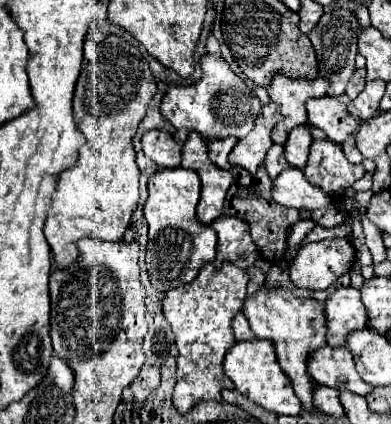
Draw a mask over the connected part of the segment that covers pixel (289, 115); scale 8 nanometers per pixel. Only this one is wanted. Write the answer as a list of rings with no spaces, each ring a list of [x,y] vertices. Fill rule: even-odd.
[[[276,75],[268,87],[270,99],[278,105],[280,113],[284,115],[284,121],[276,127],[278,129],[278,141],[284,145],[287,133],[296,125],[304,125],[308,121],[306,117],[306,101],[312,97],[324,97],[328,89],[328,81],[322,77],[318,79],[288,79],[284,75]],[[283,137],[283,139],[282,139]]]

